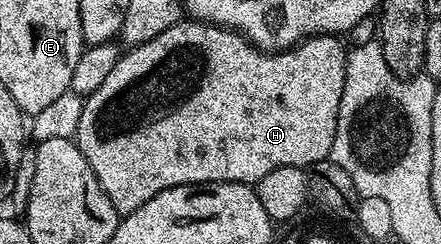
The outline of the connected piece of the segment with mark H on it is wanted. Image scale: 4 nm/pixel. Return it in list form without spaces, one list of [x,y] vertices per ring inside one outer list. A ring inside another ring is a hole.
[[[181,18],[174,26],[170,26],[166,30],[162,30],[162,34],[158,34],[154,38],[150,38],[148,42],[142,42],[136,48],[128,48],[121,55],[120,61],[114,66],[114,70],[110,70],[112,76],[164,76],[164,80],[144,80],[144,84],[140,84],[140,88],[156,88],[156,92],[184,92],[184,84],[188,84],[188,92],[192,92],[192,100],[184,100],[184,108],[180,108],[180,112],[172,112],[172,116],[168,116],[168,120],[160,120],[160,124],[148,124],[148,128],[140,128],[140,132],[132,132],[132,136],[120,136],[120,96],[89,96],[84,100],[84,109],[81,118],[78,121],[78,128],[74,137],[77,146],[82,150],[82,154],[86,158],[86,162],[90,162],[90,170],[94,170],[94,174],[98,178],[98,182],[102,186],[102,190],[106,190],[106,198],[110,198],[110,202],[114,206],[114,210],[120,213],[121,217],[126,217],[134,210],[138,210],[138,206],[142,206],[146,202],[150,202],[150,198],[154,198],[162,190],[173,188],[174,186],[182,186],[183,184],[209,184],[210,182],[230,182],[231,184],[247,184],[255,186],[262,178],[266,178],[266,174],[270,174],[270,170],[278,170],[282,166],[294,166],[295,168],[307,169],[309,164],[318,162],[319,160],[329,159],[332,155],[332,147],[334,146],[334,134],[338,126],[338,106],[346,98],[344,92],[344,83],[350,80],[350,72],[348,76],[348,60],[344,57],[344,48],[339,44],[335,35],[327,36],[309,36],[306,40],[301,40],[292,48],[285,48],[282,52],[265,52],[262,48],[257,48],[246,37],[240,35],[239,32],[233,32],[231,28],[220,28],[216,24],[206,24],[202,20],[195,18]]]

